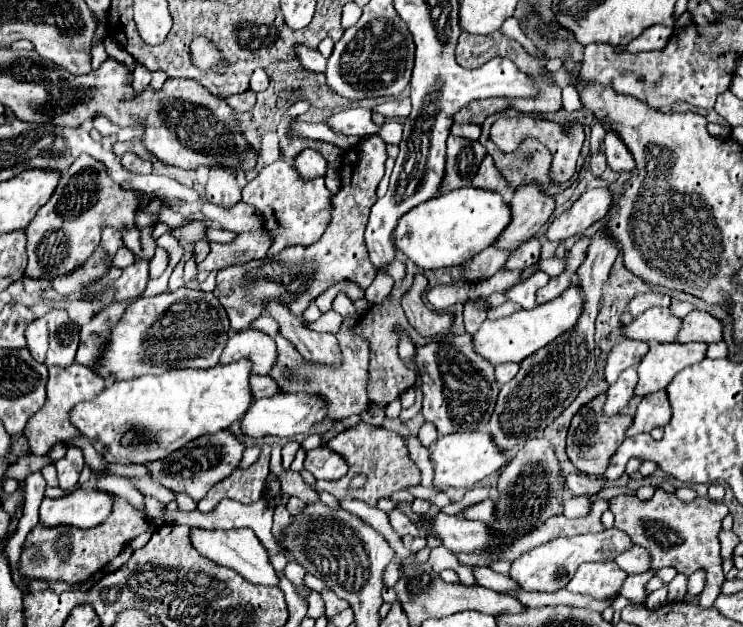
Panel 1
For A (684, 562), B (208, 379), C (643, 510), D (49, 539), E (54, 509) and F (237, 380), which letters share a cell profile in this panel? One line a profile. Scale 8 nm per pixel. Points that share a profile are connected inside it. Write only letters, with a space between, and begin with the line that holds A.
A C
B F
D
E

